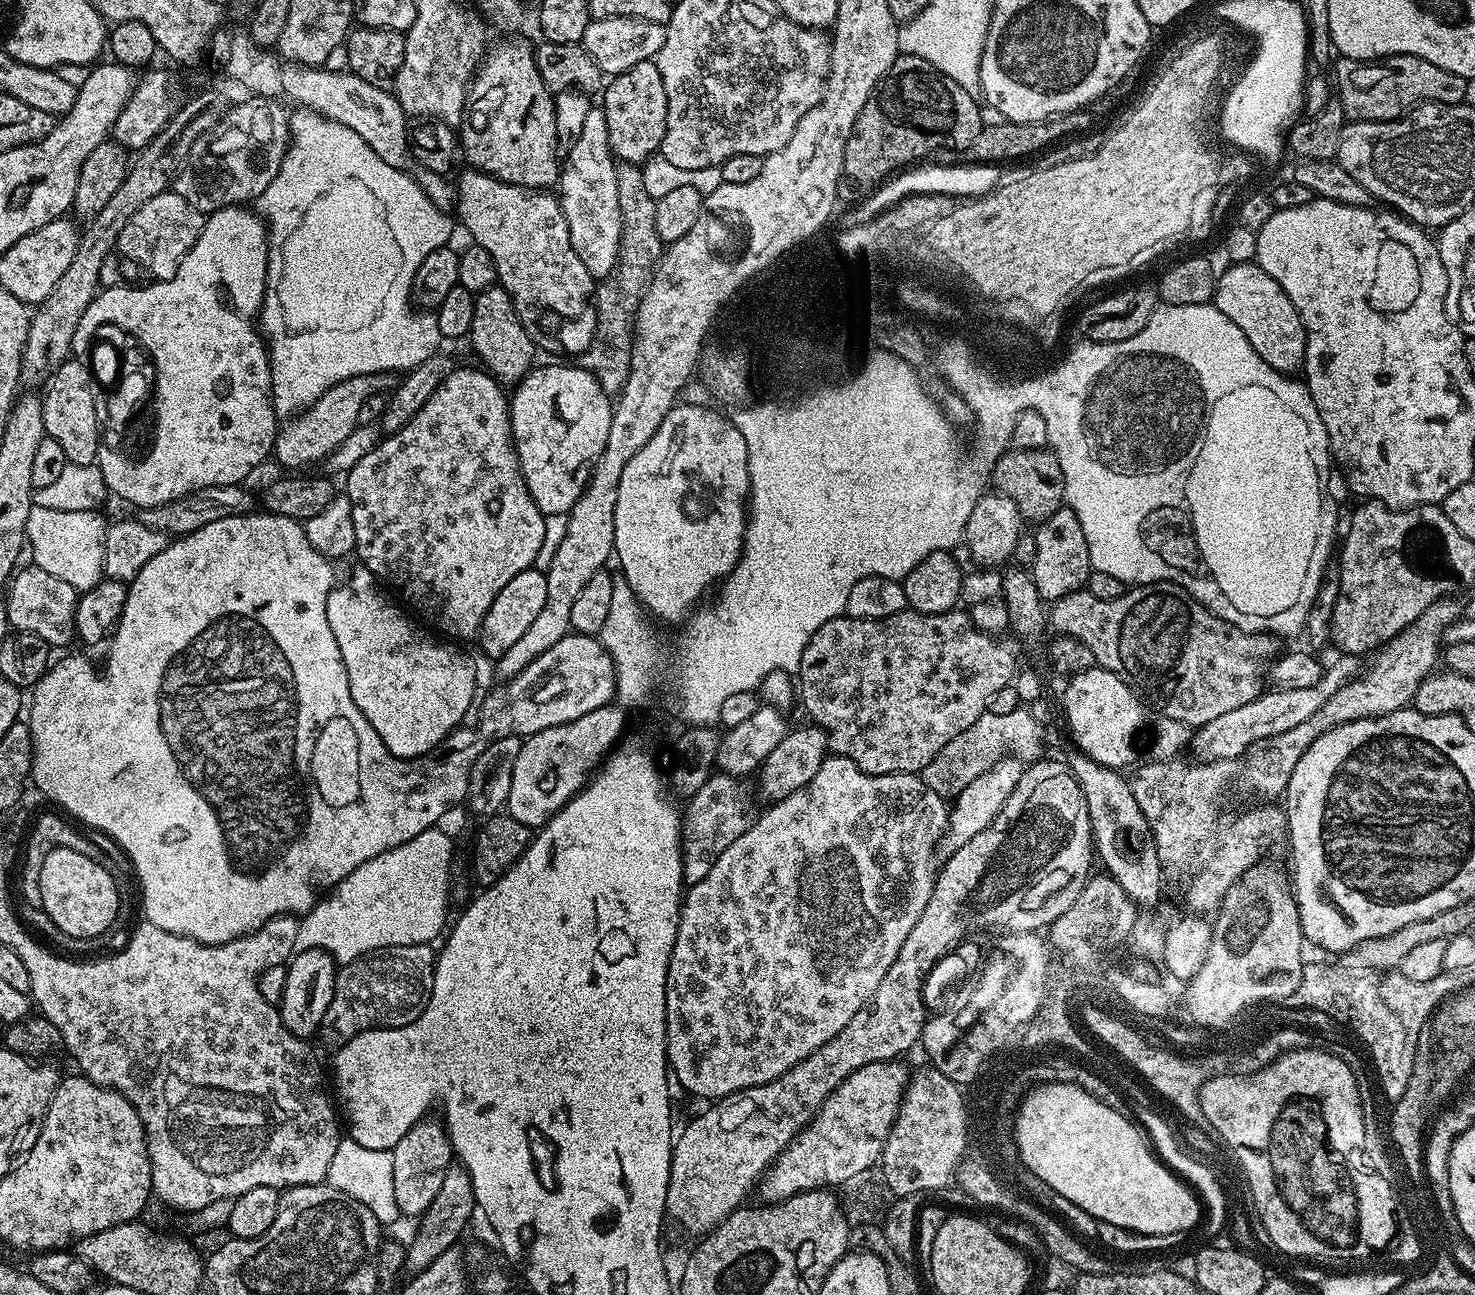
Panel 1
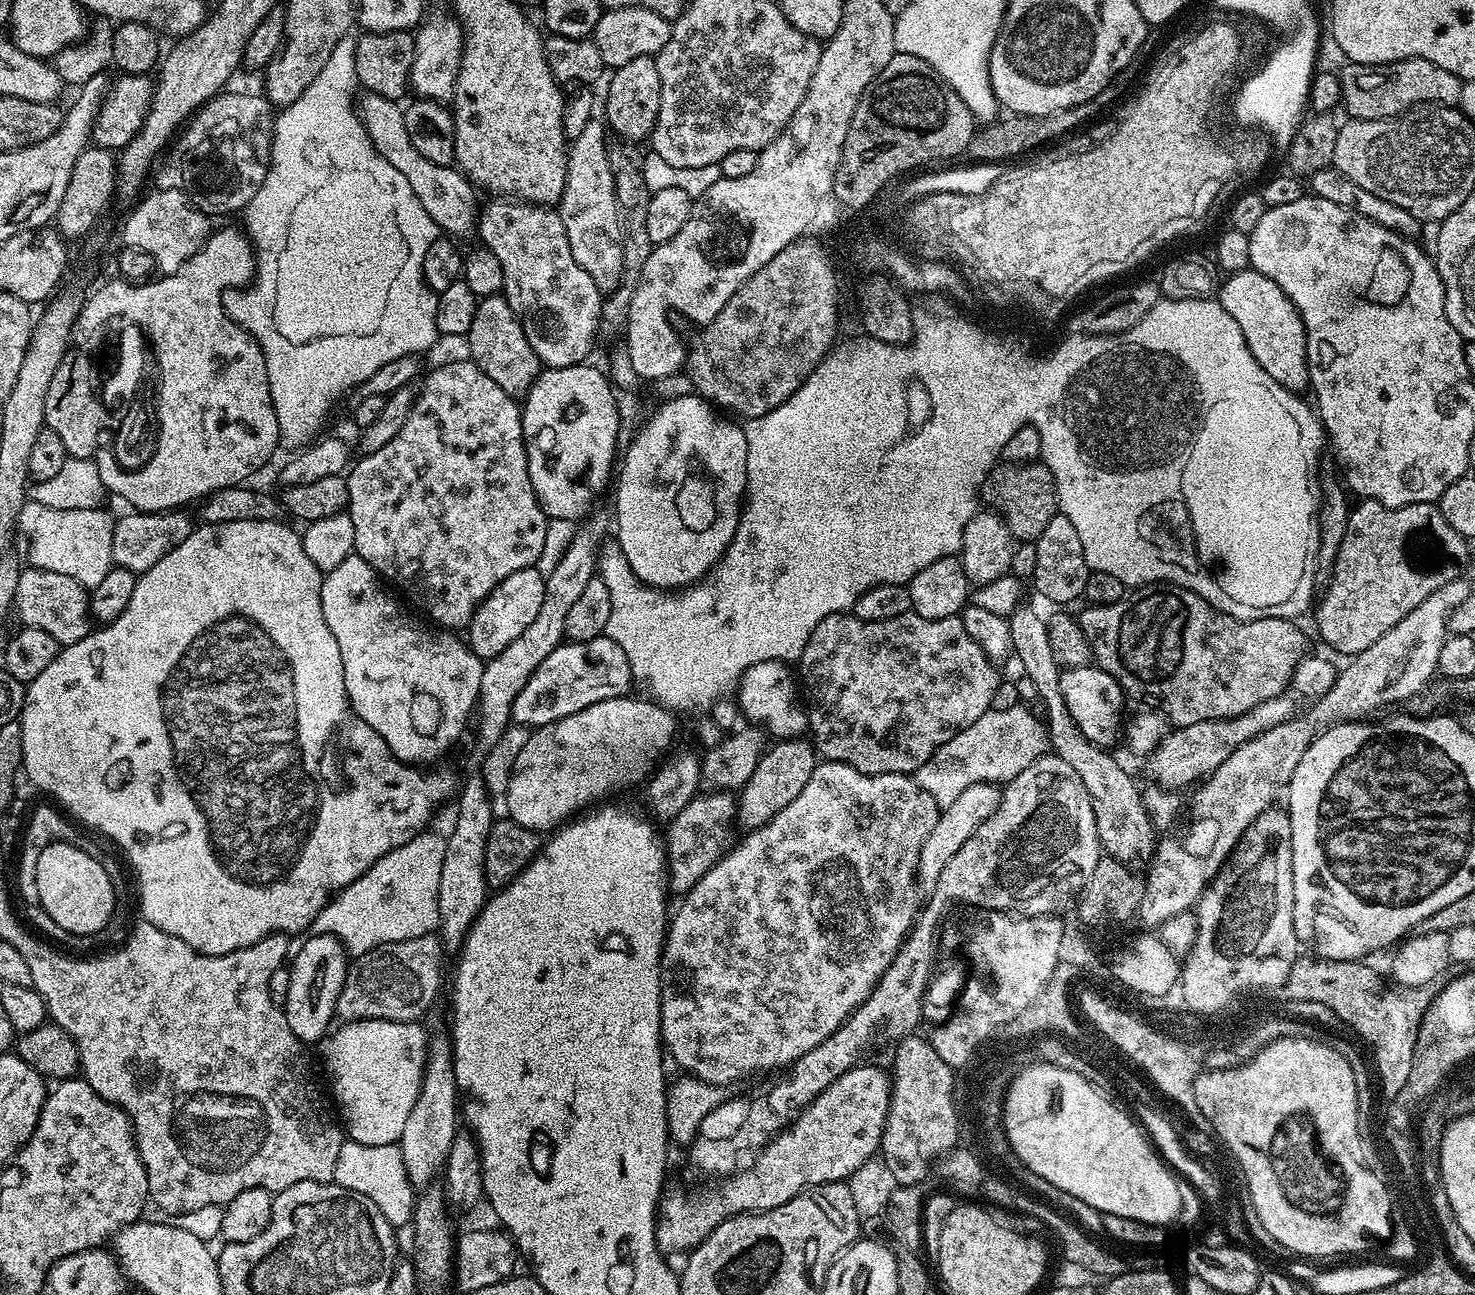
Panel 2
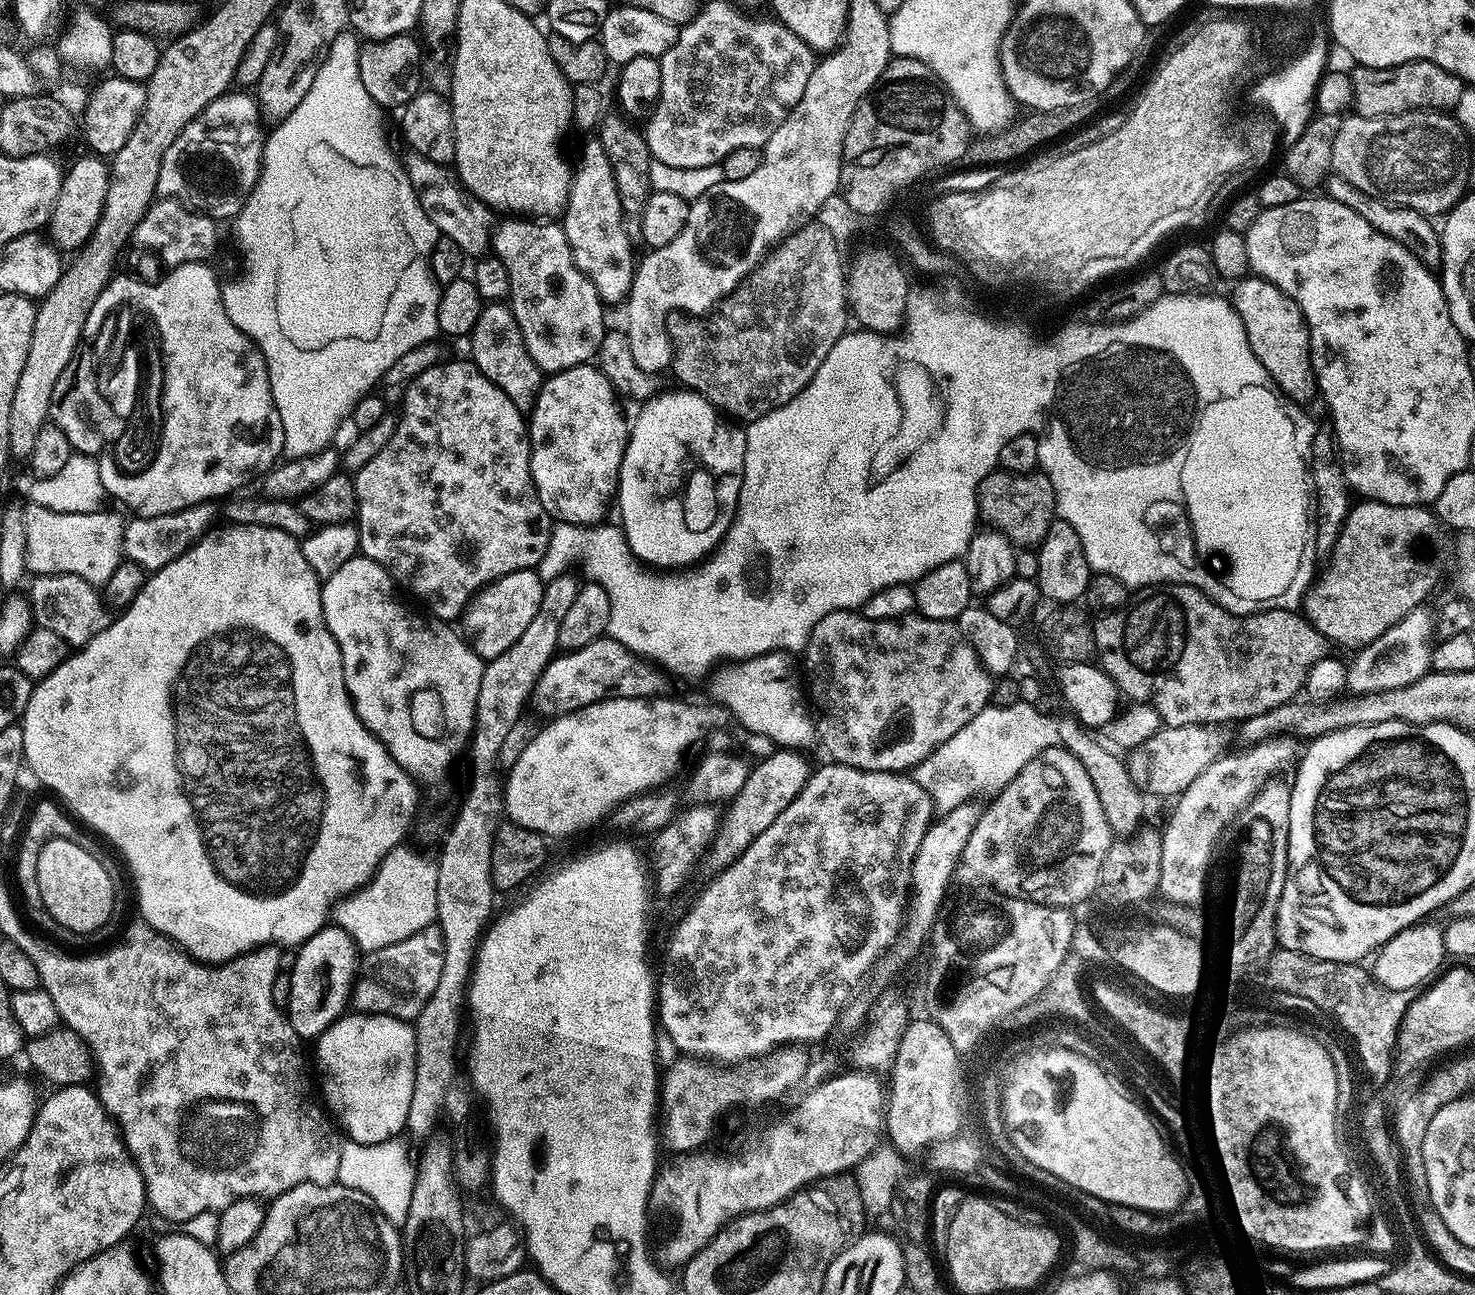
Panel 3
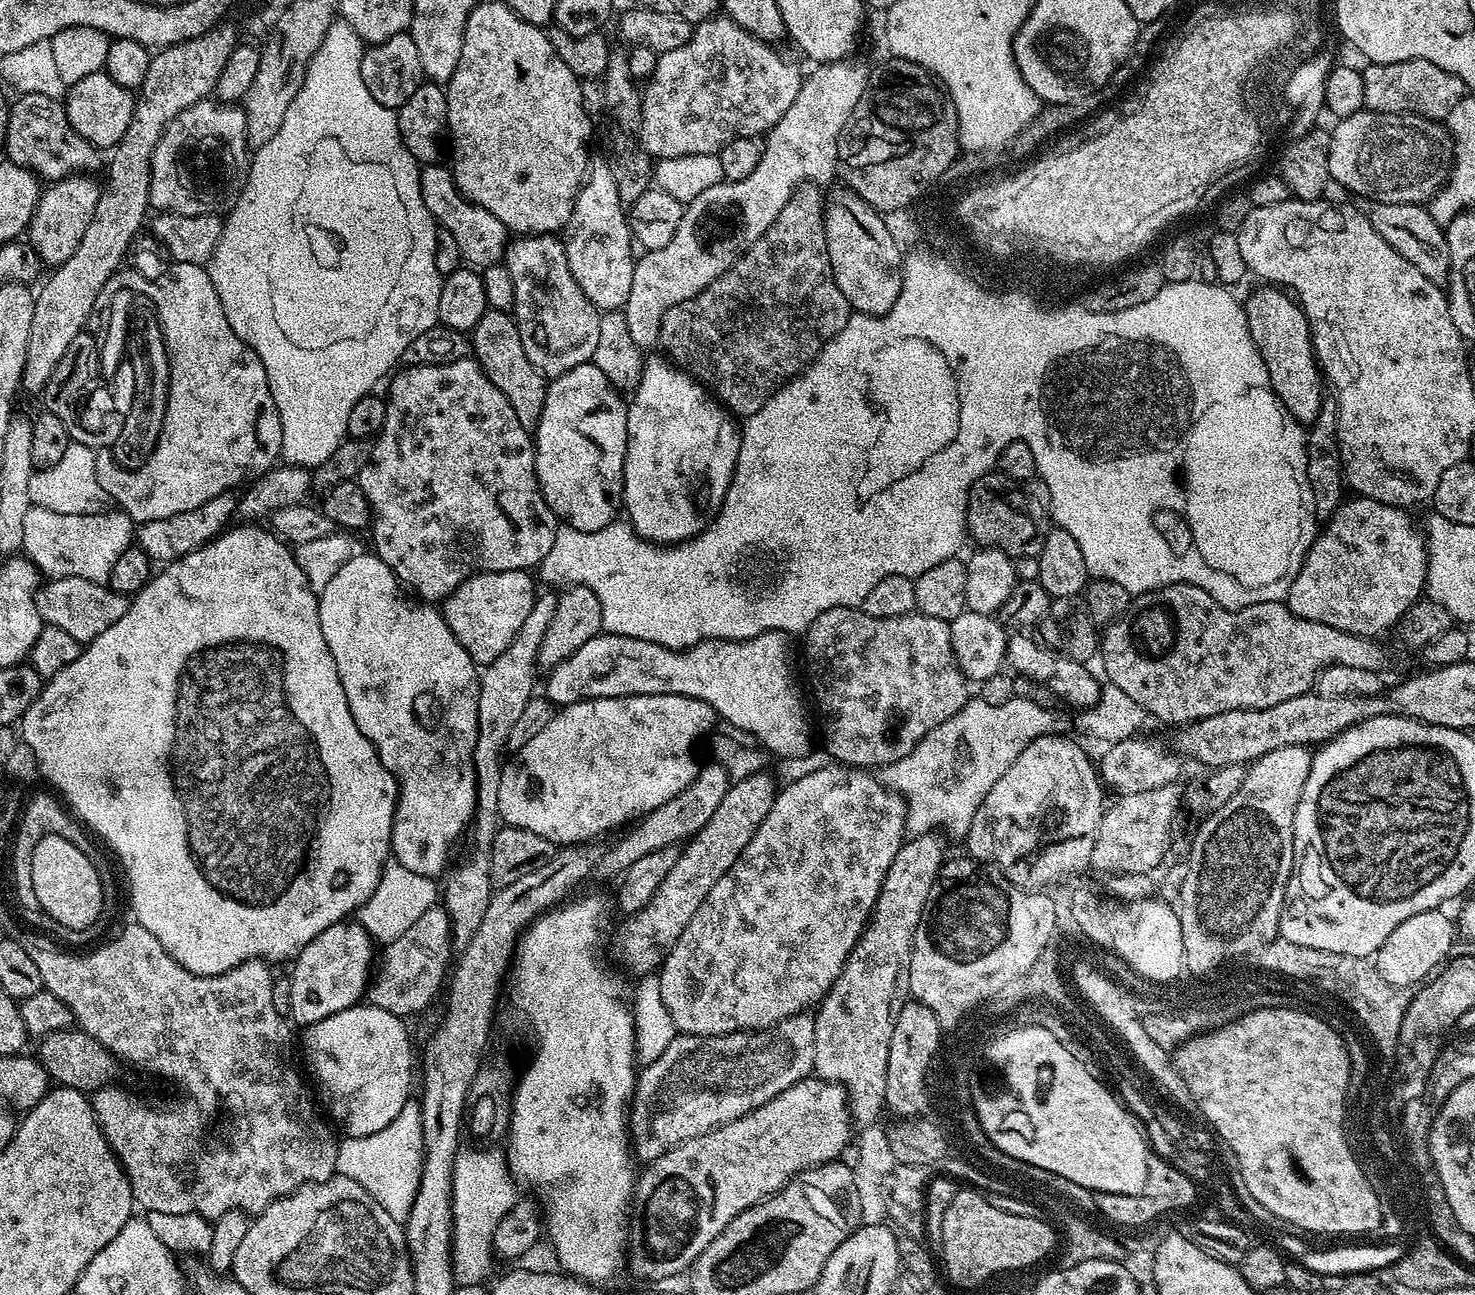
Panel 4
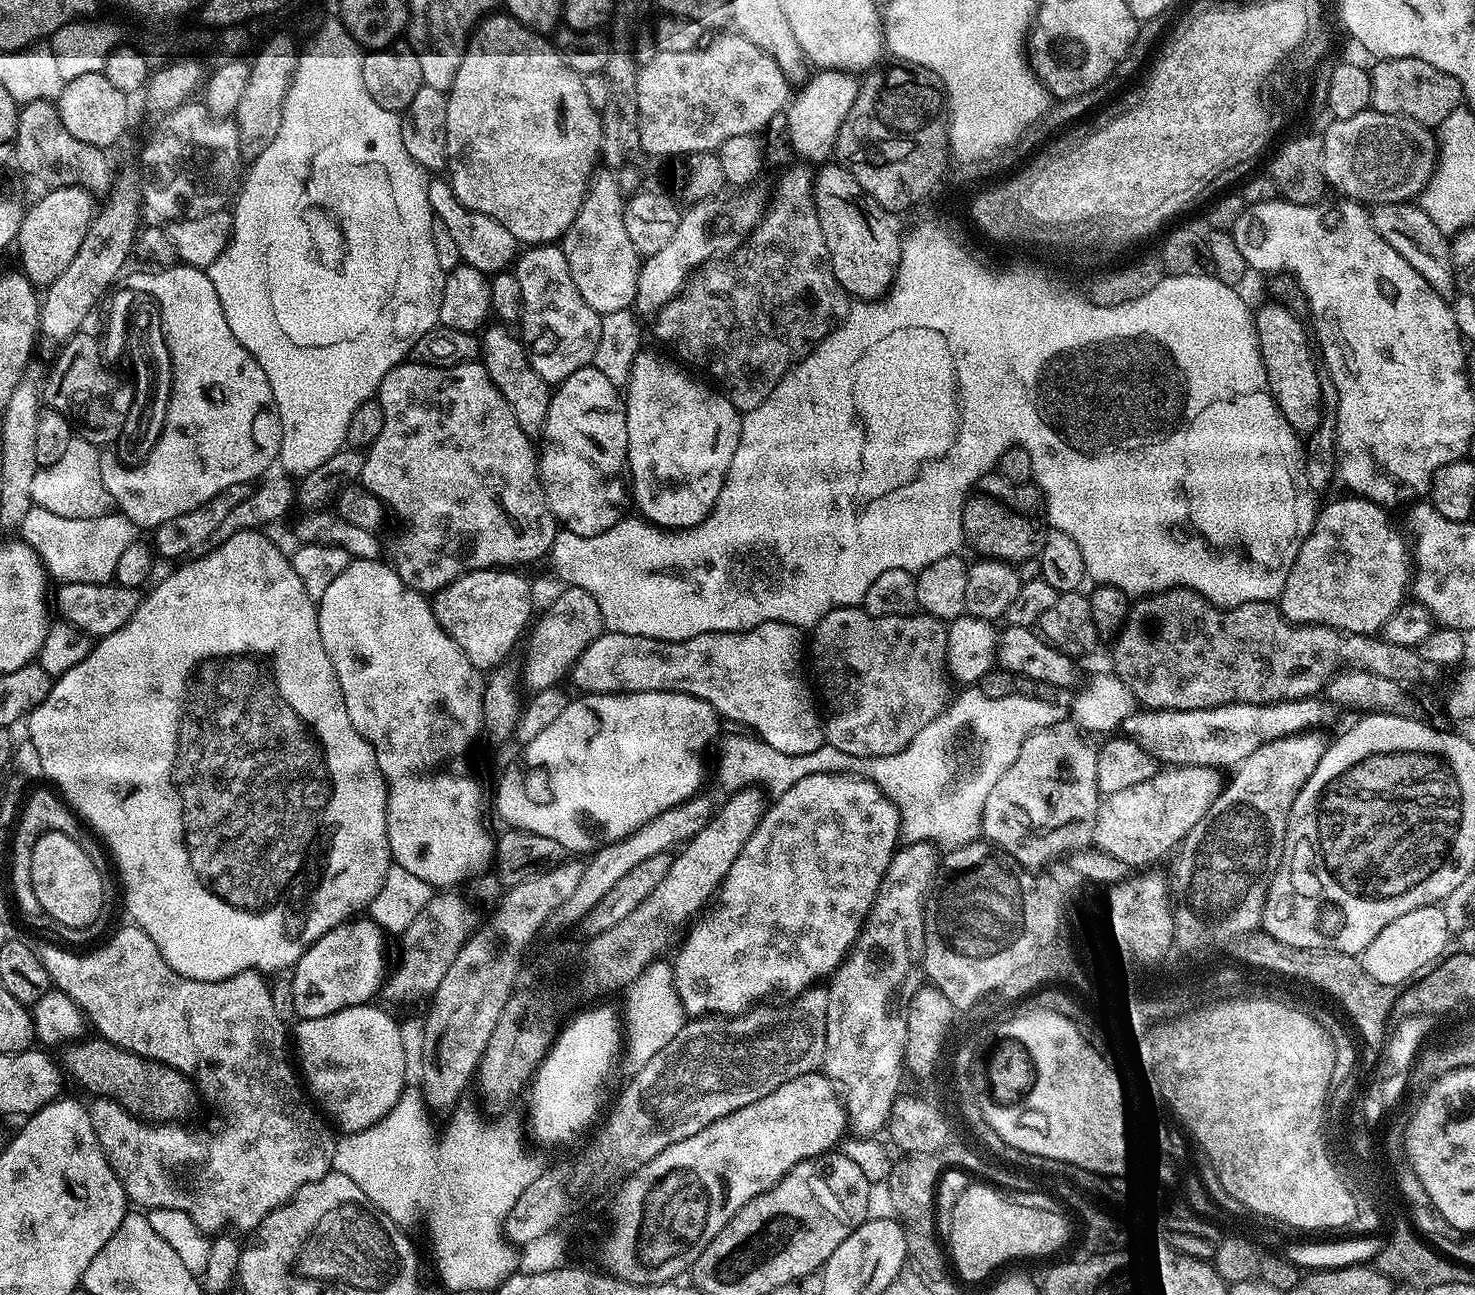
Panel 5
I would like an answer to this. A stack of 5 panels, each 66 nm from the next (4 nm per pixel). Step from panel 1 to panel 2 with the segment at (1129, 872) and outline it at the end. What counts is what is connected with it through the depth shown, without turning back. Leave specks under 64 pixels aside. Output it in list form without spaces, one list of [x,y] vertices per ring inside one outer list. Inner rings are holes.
[[[1061,688],[1056,689],[1056,696],[1048,700],[1042,699],[1047,708],[1046,727],[1049,743],[1055,755],[1070,763],[1078,771],[1090,794],[1094,806],[1095,822],[1100,834],[1100,847],[1109,857],[1119,860],[1125,866],[1135,866],[1139,860],[1153,855],[1154,840],[1152,834],[1156,832],[1148,811],[1145,810],[1143,793],[1137,788],[1133,778],[1125,768],[1108,752],[1105,747],[1085,738],[1078,730],[1077,722],[1066,709],[1065,699],[1062,698]]]

